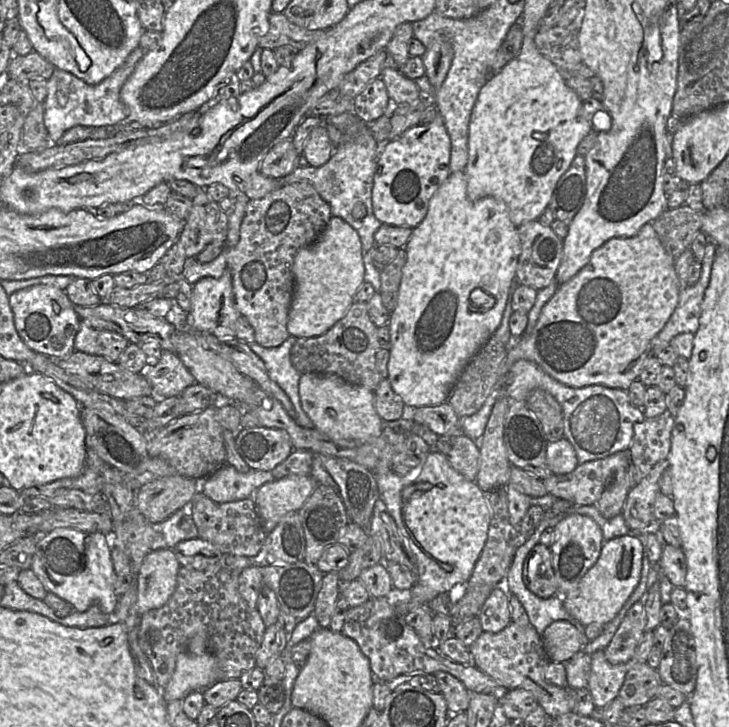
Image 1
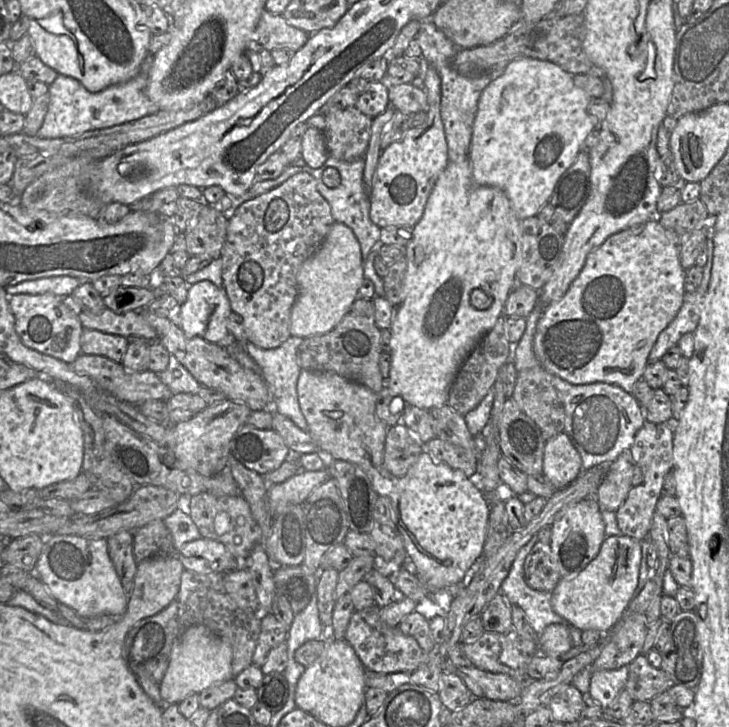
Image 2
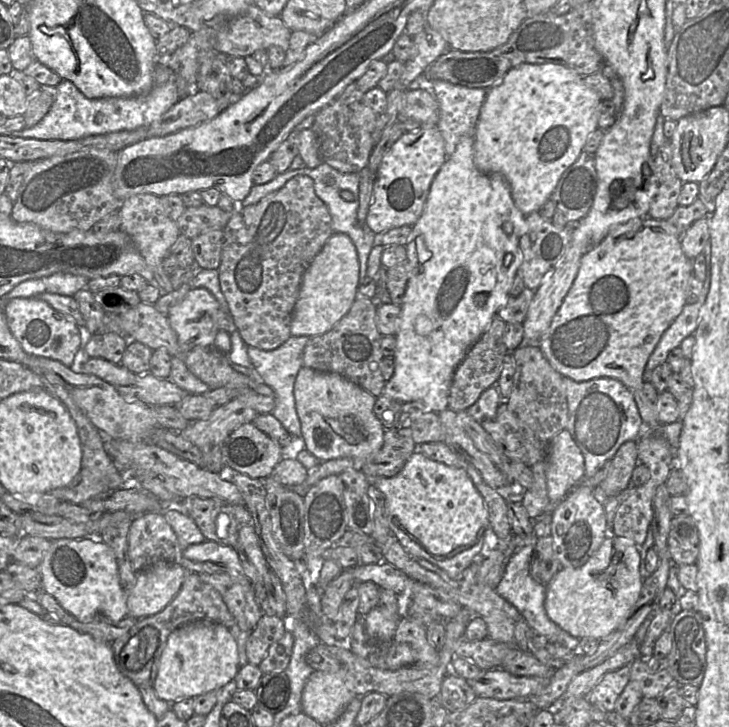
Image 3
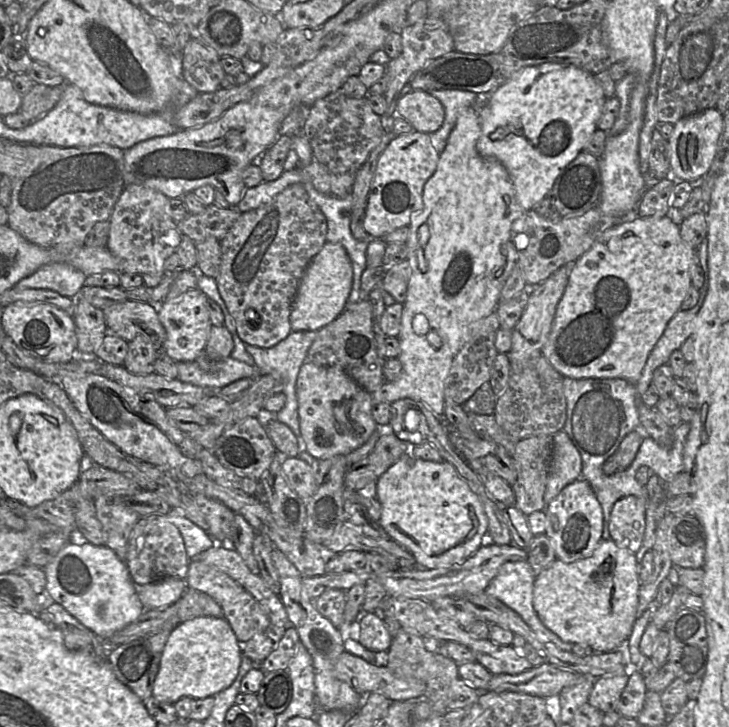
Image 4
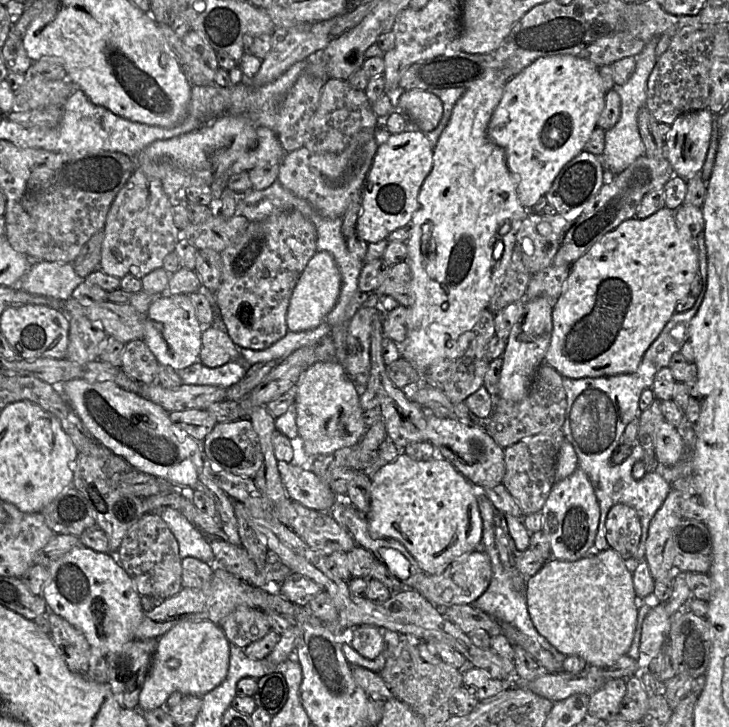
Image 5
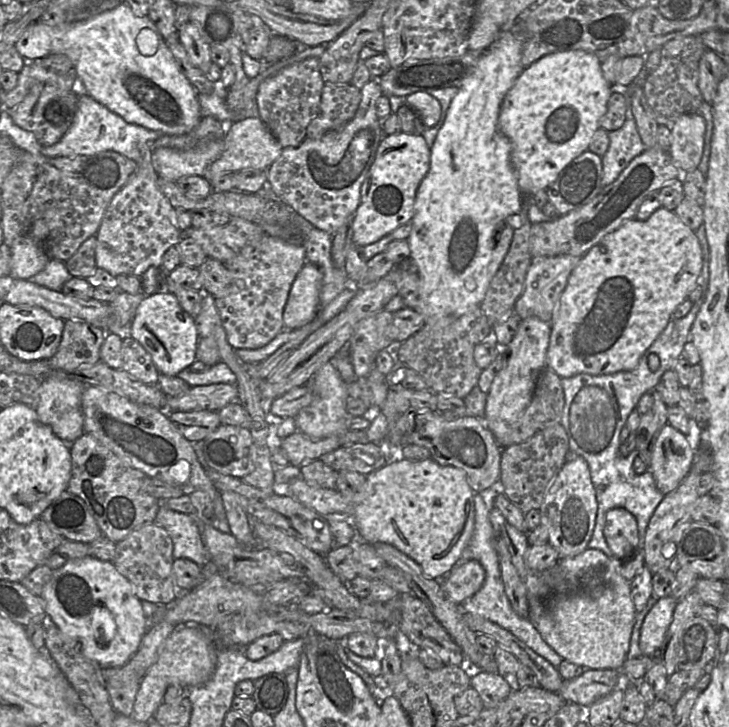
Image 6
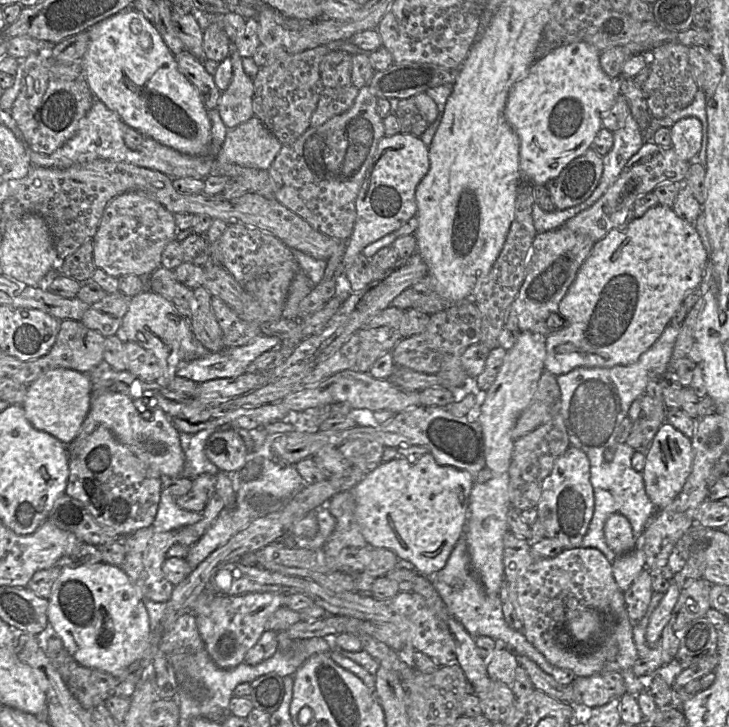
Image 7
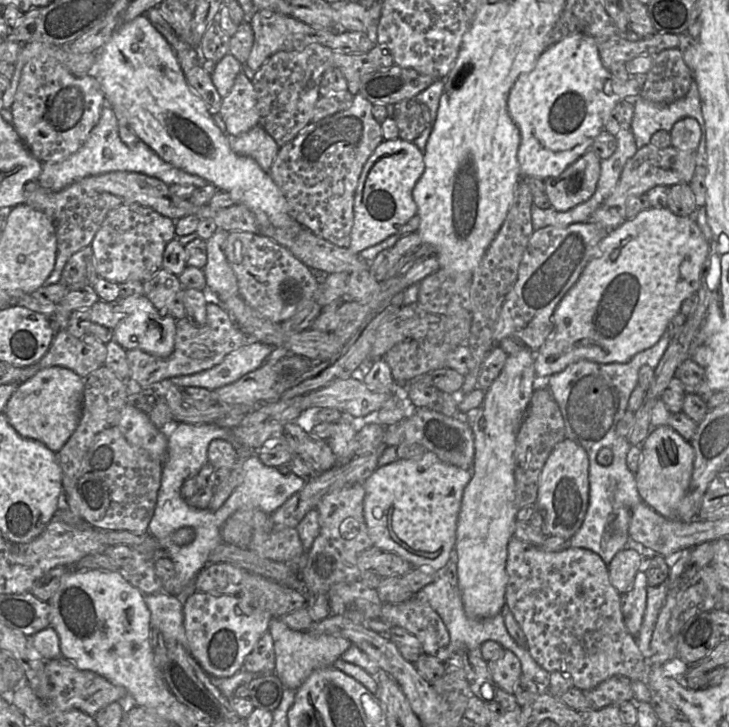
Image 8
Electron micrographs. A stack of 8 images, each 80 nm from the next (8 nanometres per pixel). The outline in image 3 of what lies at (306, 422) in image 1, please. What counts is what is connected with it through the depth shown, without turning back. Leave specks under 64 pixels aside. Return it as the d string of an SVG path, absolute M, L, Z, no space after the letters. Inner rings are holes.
M291 335L281 346L270 351L247 346L247 354L252 362L253 369L232 364L232 367L242 374L255 373L259 380L272 389L275 398L273 416L282 423L291 436L299 438L301 438L301 423L296 410L294 383L298 371L303 366L304 347L310 338L309 336Z

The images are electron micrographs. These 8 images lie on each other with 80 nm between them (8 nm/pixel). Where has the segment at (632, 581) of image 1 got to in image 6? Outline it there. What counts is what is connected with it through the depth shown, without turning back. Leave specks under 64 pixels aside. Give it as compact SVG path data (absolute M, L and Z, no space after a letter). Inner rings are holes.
M610 558L610 564L599 574L587 572L585 584L600 578L601 583L593 593L557 598L543 614L528 613L542 639L563 659L584 669L619 670L627 659L636 610L631 598L631 581L620 573L621 560Z

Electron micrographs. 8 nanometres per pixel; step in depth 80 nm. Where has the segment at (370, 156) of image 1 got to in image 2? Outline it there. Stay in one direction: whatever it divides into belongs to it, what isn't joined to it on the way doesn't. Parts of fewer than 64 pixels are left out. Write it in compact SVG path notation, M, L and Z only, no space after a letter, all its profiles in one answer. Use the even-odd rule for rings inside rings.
M329 156L325 163L317 168L313 169L309 166L293 166L289 165L277 178L266 181L255 181L250 189L240 198L234 199L237 201L238 206L245 201L258 197L266 192L269 192L287 179L297 173L308 173L316 180L317 191L327 200L331 207L331 215L335 222L340 222L347 225L352 229L361 247L361 255L363 262L367 259L370 251L380 239L381 228L374 224L370 219L370 197L366 192L363 184L363 171L365 166L364 156L357 158L354 161L344 161L335 157ZM327 168L335 168L340 174L340 183L337 187L330 188L323 182L322 175Z

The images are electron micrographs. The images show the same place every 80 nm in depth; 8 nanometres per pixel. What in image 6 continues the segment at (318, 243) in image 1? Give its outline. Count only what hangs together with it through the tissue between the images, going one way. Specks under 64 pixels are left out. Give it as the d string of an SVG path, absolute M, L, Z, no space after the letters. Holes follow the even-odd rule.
M303 265L292 283L284 307L283 323L286 330L300 328L316 318L322 280L322 272L316 265Z

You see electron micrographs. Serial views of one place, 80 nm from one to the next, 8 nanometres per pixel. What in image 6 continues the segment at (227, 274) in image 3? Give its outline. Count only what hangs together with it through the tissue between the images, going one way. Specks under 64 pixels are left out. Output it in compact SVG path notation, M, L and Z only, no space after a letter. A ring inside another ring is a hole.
M265 234L259 240L250 241L233 259L224 264L231 274L231 293L221 298L215 298L215 305L227 335L227 341L233 349L263 347L285 329L284 307L292 283L305 262L306 253L302 246Z

